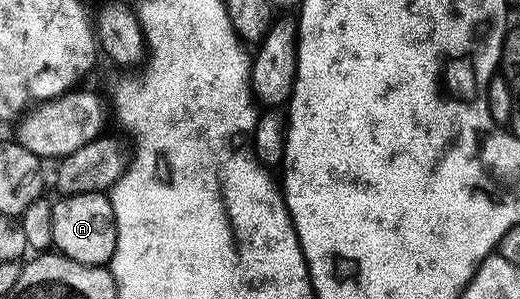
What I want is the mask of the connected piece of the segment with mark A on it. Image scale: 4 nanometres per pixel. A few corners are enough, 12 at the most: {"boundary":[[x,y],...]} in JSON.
{"boundary":[[62,195],[52,205],[60,255],[108,265],[117,219],[108,195]]}

